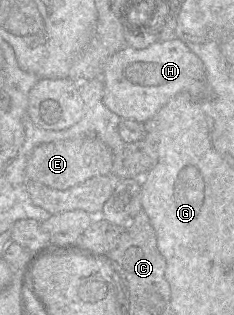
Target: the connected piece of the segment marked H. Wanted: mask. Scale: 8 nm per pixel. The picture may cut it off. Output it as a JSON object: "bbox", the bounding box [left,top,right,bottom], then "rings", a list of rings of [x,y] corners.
{"bbox":[102,38,208,123],"rings":[[[177,38],[156,42],[145,49],[125,47],[105,63],[102,82],[105,106],[121,119],[132,119],[140,123],[154,118],[179,93],[188,93],[195,99],[203,99],[208,95],[203,62]]]}

